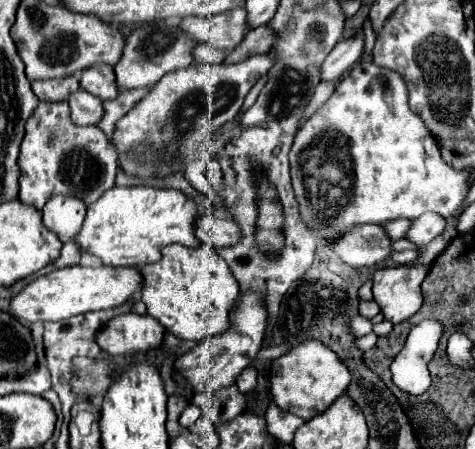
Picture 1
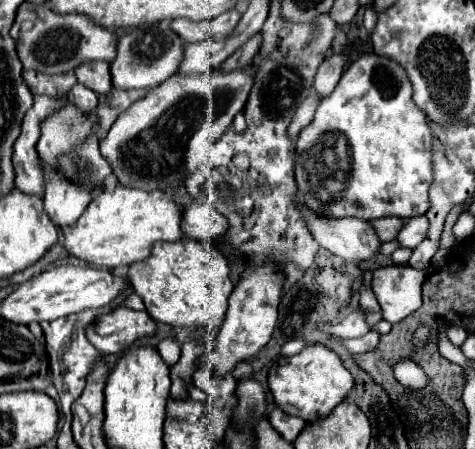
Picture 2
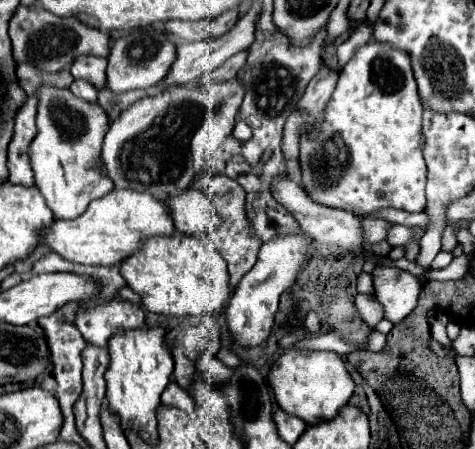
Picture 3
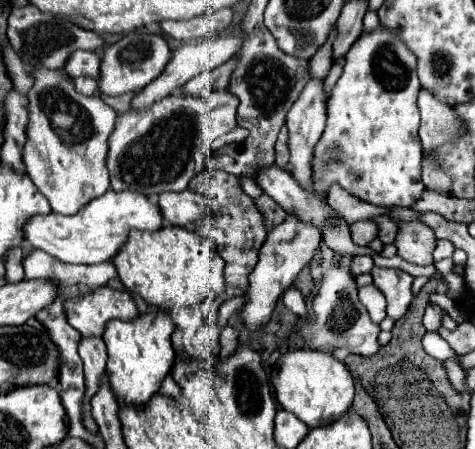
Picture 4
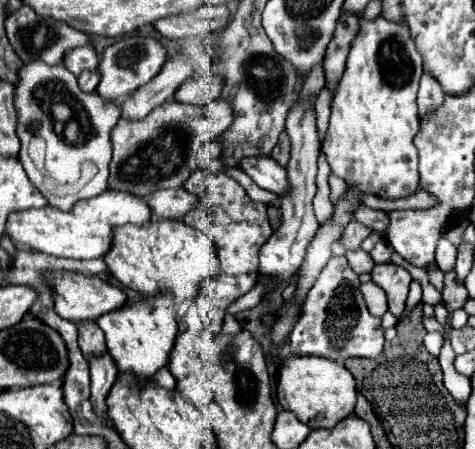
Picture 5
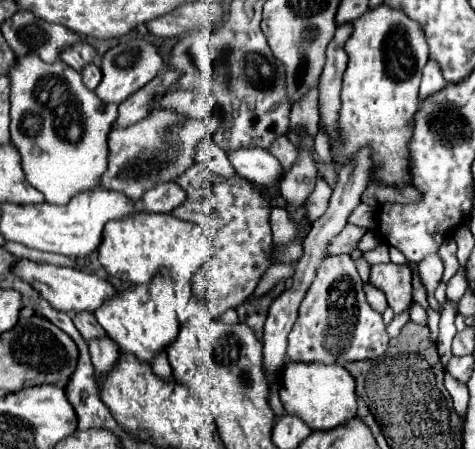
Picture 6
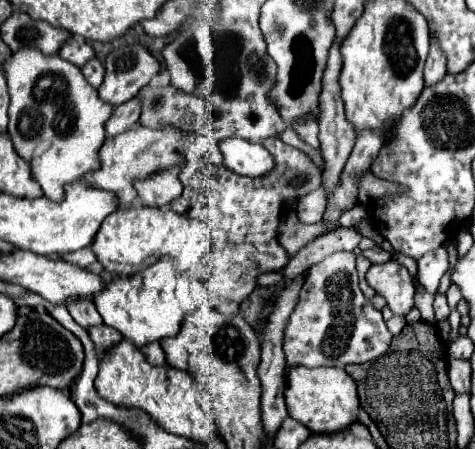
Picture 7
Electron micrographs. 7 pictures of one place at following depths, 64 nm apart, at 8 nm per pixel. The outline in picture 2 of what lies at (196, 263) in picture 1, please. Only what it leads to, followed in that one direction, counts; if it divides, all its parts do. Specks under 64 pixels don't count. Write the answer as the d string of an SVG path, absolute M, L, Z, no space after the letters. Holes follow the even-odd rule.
M198 240L156 242L146 262L128 268L128 278L134 292L144 300L146 312L156 322L186 330L222 326L226 302L236 288L224 254L214 244Z

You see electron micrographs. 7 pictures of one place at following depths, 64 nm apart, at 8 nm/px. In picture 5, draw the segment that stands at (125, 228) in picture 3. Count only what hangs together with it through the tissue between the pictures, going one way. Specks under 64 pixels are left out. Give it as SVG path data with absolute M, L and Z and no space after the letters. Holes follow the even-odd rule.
M106 190L100 196L94 196L90 200L80 200L70 212L62 212L58 208L46 206L46 208L32 208L26 212L12 214L8 218L6 230L10 238L26 242L34 250L40 250L58 258L96 260L108 254L108 248L112 246L114 228L124 224L144 226L150 222L150 218L152 218L152 210L148 208L146 200L140 200L138 196L132 196L128 192Z

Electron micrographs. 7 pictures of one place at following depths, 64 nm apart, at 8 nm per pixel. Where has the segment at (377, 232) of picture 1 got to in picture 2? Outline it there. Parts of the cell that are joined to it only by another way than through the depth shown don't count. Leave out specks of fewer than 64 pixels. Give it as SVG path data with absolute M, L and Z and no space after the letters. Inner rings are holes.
M310 216L308 226L320 246L346 262L364 262L380 254L382 240L376 236L374 226L364 220L326 220L320 216Z

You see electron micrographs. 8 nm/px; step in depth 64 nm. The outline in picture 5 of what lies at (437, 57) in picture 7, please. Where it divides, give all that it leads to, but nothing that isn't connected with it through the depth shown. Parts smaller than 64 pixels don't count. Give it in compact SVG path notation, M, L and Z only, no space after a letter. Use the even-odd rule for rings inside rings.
M422 74L420 90L418 90L418 110L420 110L422 118L428 116L428 112L434 112L436 108L440 108L440 104L444 102L440 94L444 94L440 84L432 76Z

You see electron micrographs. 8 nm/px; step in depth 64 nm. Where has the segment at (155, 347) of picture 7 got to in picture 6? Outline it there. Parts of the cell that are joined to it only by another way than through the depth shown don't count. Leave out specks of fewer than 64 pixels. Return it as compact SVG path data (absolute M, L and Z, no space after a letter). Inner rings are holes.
M158 354L156 356L156 362L152 360L152 372L156 374L156 376L160 376L160 380L164 380L164 382L172 382L172 370L170 370L170 364L168 364L168 360L166 360L166 354Z

